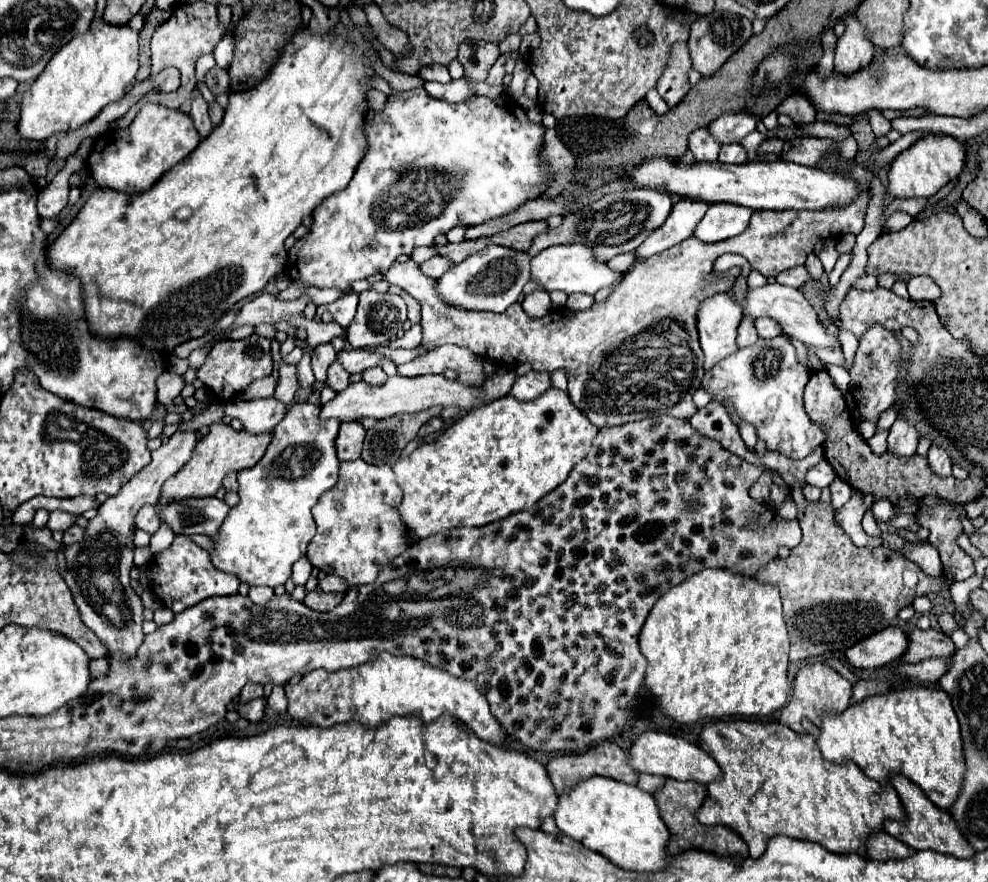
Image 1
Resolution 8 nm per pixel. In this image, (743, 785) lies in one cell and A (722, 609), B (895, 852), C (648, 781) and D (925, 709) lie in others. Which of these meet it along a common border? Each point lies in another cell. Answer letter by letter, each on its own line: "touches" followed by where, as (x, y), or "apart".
A: touches (727, 718)
B: touches (867, 839)
C: apart
D: touches (845, 761)

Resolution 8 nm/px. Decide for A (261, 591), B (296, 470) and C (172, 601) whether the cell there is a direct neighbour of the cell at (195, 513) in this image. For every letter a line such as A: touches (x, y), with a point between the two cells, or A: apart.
A: apart
B: touches (222, 522)
C: touches (182, 534)

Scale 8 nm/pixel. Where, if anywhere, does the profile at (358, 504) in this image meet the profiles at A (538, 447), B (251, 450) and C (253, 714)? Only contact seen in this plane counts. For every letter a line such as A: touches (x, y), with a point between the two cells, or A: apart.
A: touches (401, 501)
B: apart
C: apart

